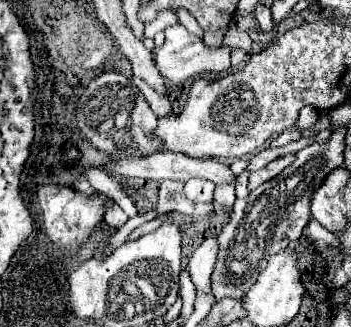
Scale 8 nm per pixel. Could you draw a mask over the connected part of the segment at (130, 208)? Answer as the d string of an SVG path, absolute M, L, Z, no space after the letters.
M87 167L87 169L85 169L85 179L95 187L95 191L99 191L101 195L112 198L129 218L138 215L138 209L132 199L119 187L119 183L113 181L103 169Z

